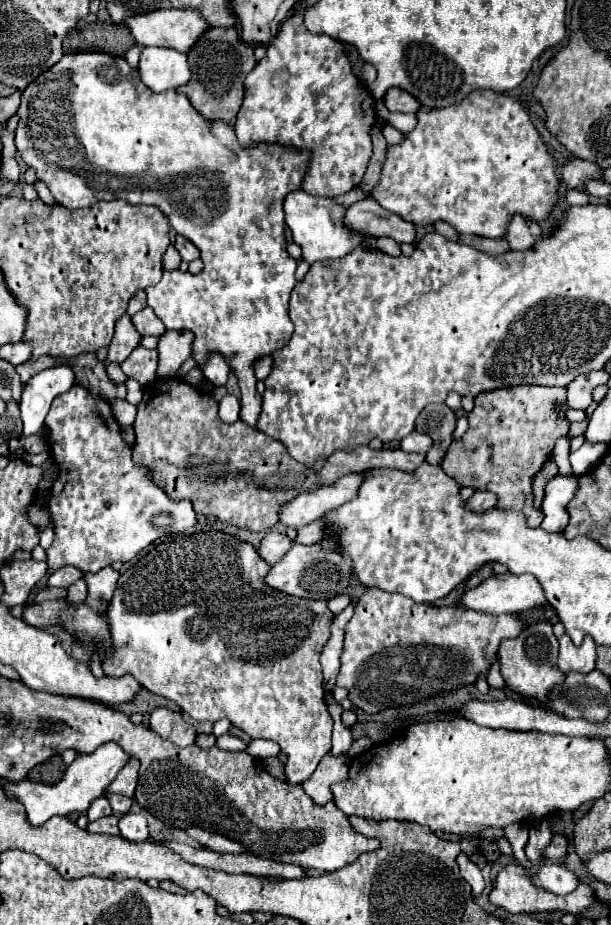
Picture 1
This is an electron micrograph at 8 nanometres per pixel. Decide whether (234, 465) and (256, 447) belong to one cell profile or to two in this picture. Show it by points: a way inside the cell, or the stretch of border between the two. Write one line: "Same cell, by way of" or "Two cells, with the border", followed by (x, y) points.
Same cell, by way of (248, 446)

